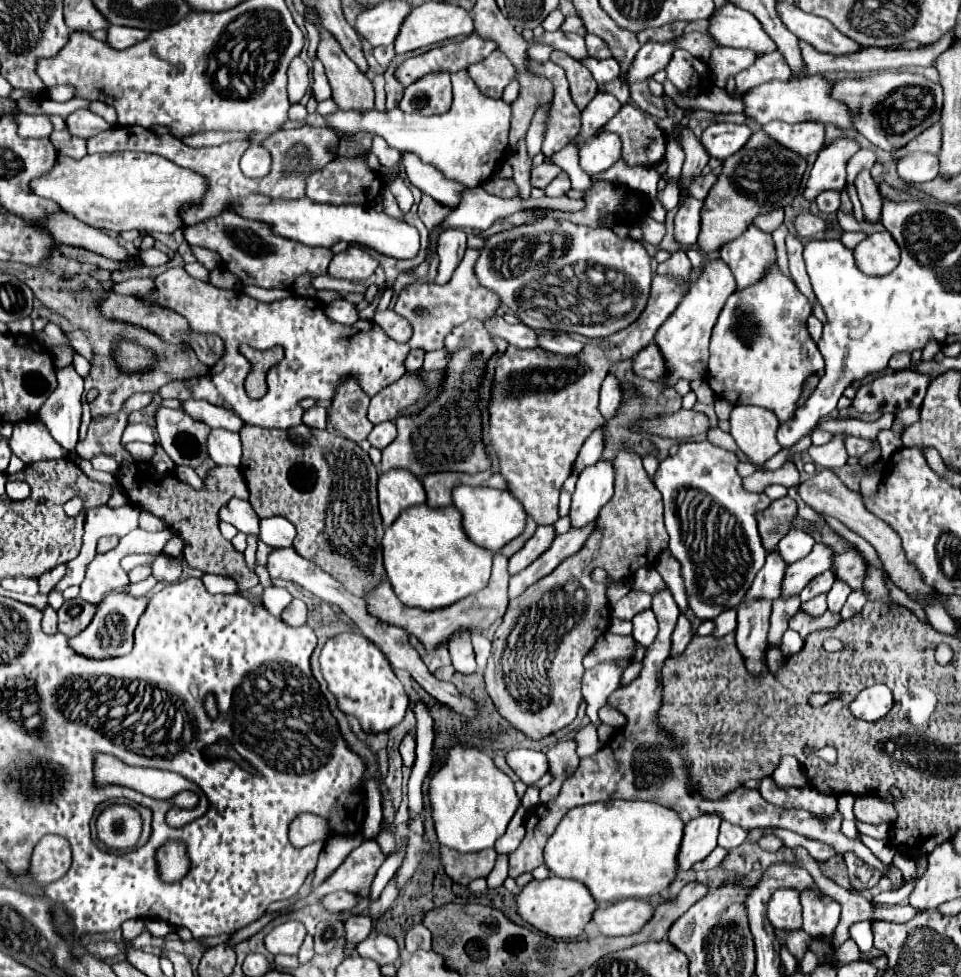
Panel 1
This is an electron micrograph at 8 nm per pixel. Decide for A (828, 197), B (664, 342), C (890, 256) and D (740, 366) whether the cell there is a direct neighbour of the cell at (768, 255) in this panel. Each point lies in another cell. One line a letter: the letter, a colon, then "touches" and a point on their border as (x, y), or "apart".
A: apart
B: touches (731, 272)
C: apart
D: touches (757, 282)

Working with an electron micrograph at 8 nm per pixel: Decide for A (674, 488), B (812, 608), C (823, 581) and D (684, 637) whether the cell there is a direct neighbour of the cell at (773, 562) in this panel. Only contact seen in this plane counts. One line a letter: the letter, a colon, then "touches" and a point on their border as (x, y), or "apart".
A: touches (754, 577)
B: apart
C: apart
D: apart

